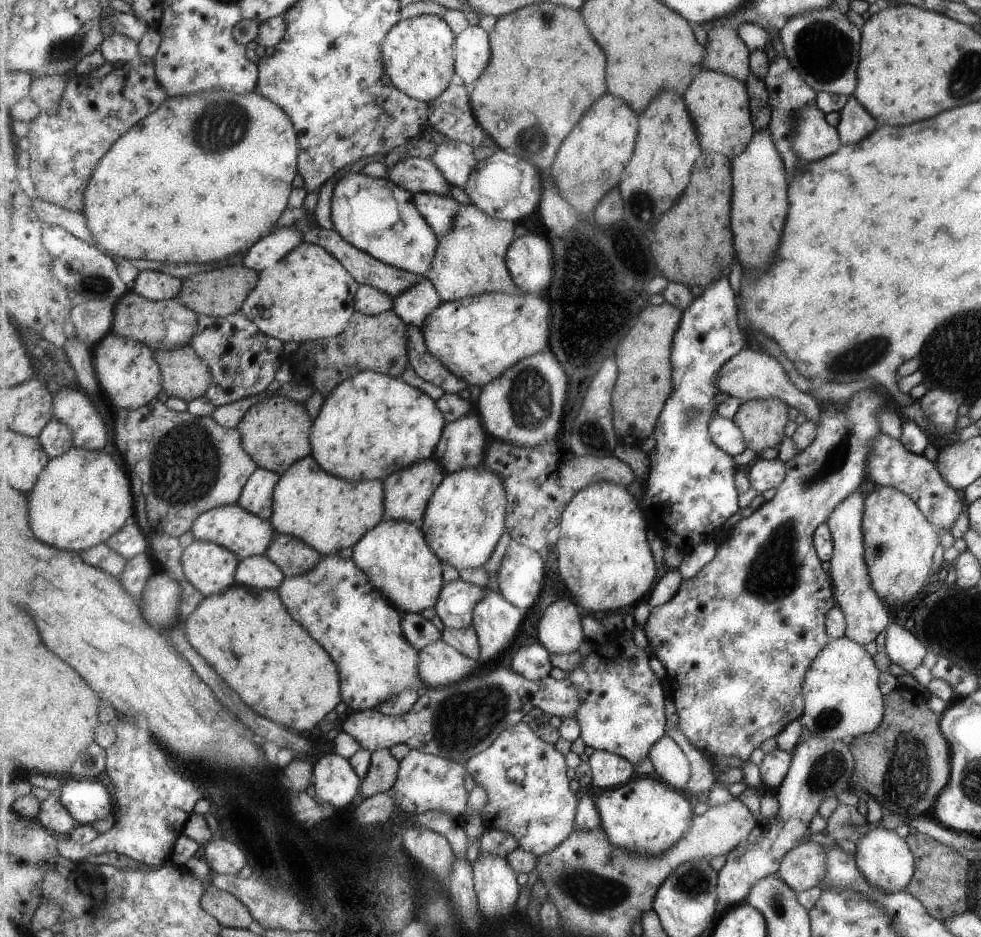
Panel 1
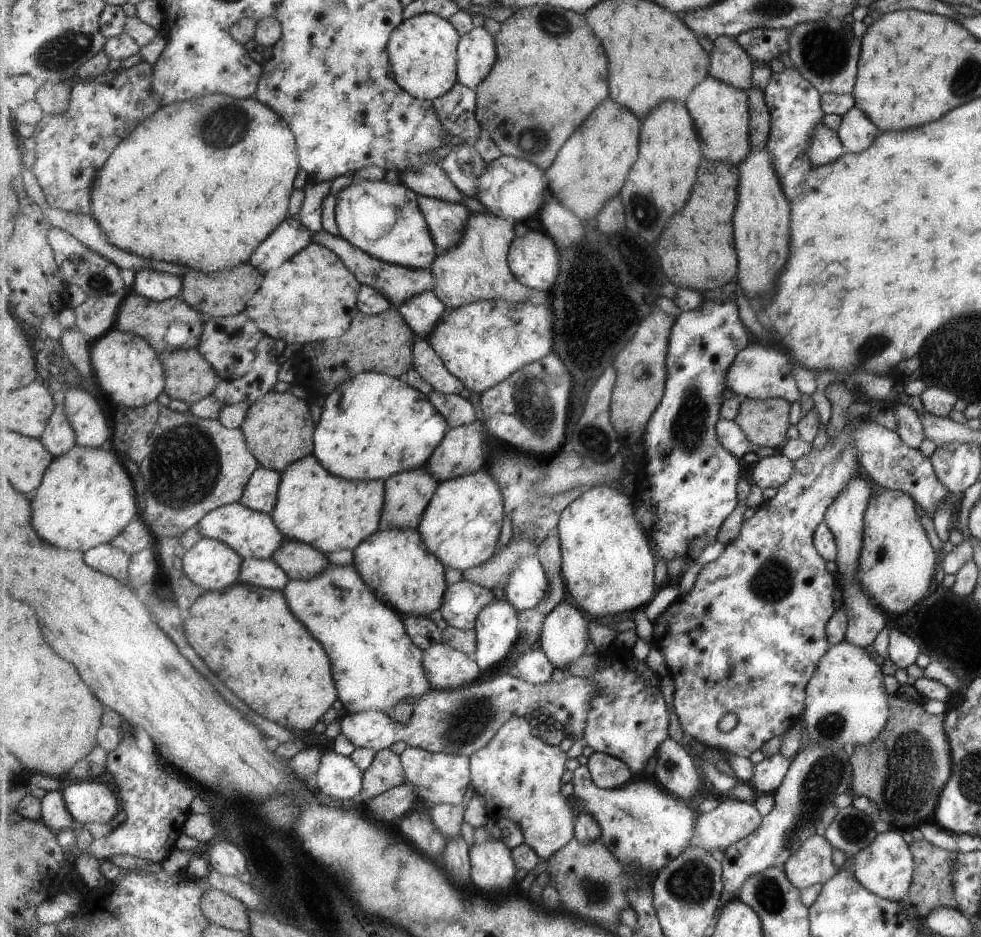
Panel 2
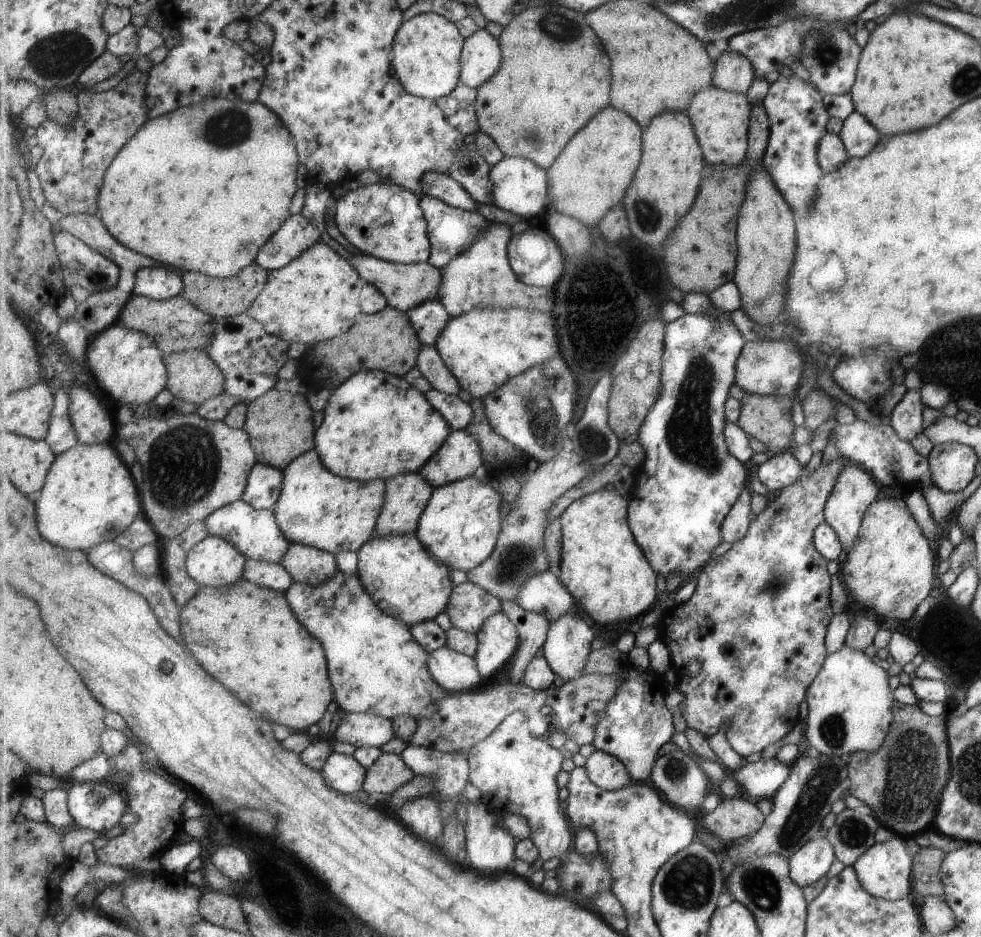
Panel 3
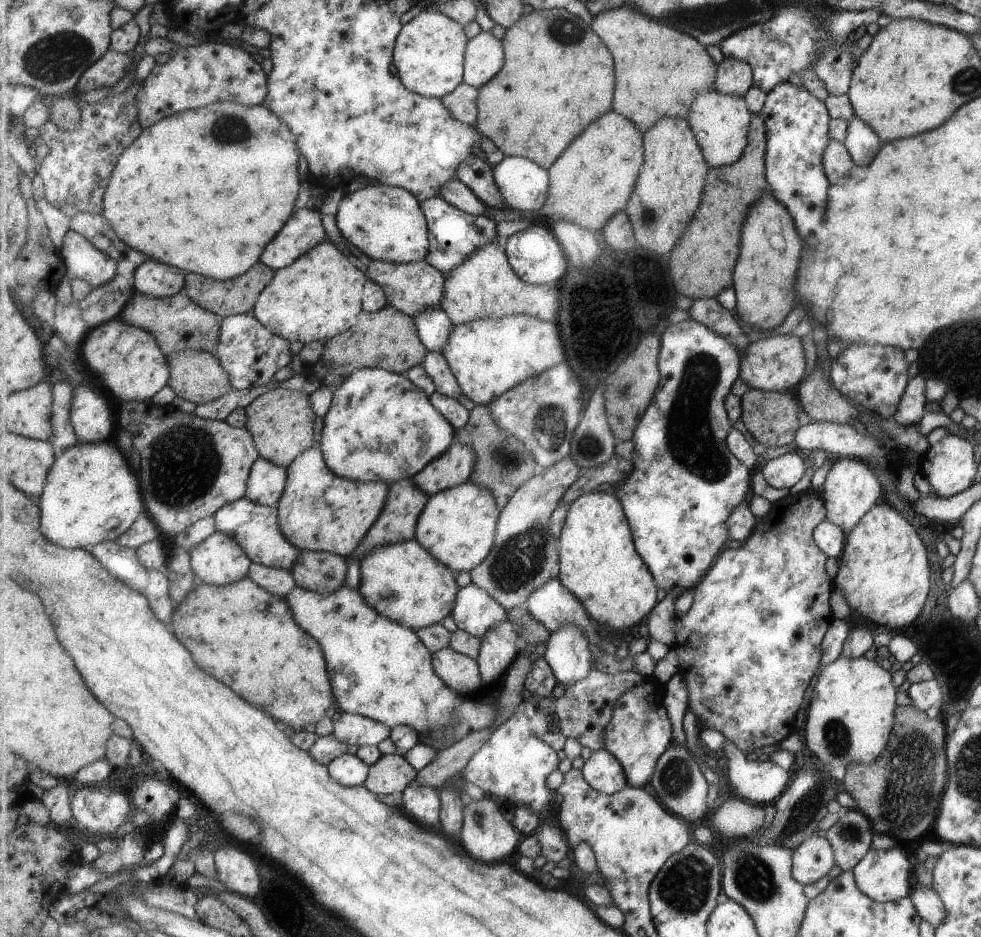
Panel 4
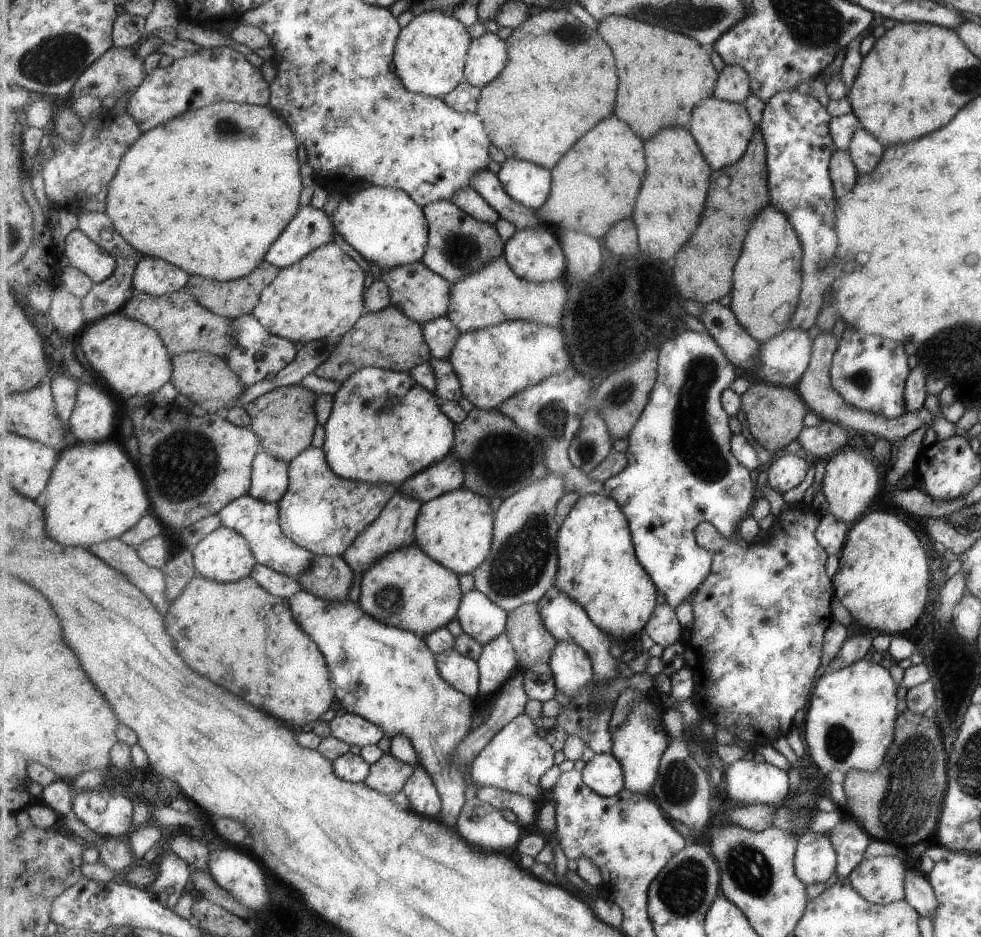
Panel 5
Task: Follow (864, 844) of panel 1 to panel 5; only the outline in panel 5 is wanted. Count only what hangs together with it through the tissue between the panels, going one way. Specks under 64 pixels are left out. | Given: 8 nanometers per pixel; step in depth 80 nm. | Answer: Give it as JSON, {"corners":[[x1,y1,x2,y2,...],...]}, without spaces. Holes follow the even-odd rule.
{"corners":[[902,852,895,856,863,859,848,878,855,892,873,905,899,901,906,895]]}

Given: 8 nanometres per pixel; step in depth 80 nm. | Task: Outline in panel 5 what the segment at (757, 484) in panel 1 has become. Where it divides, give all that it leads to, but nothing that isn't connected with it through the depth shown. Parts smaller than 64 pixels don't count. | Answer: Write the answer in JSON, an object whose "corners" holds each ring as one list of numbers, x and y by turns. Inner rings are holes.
{"corners":[[795,454,777,455,768,468,767,482,773,490,782,494,803,482,808,466,809,463]]}

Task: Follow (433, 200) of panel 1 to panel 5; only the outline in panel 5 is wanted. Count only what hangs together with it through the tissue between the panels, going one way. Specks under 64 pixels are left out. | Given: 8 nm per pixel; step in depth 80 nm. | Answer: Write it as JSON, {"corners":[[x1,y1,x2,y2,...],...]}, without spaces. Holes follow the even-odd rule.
{"corners":[[437,200,427,204,424,212,430,222,431,234,429,248,422,262,452,284,457,284,467,274,483,268,489,260,494,260,506,252,506,243,499,236,495,224,476,220,449,200]]}

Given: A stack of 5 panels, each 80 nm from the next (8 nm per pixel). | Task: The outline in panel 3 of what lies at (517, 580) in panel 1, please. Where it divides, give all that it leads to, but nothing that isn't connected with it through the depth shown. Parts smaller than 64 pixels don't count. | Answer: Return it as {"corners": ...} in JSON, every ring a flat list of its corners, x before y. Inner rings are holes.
{"corners":[[551,570,529,576,515,602,527,611,543,612,550,620,575,613,575,609,580,607,559,575]]}

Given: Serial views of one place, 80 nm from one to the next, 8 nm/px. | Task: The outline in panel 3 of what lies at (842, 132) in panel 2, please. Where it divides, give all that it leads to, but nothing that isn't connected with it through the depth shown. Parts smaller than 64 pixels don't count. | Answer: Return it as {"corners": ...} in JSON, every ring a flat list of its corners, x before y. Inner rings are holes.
{"corners":[[851,112,842,121,838,137,848,157,861,158,879,141,879,132,859,112]]}

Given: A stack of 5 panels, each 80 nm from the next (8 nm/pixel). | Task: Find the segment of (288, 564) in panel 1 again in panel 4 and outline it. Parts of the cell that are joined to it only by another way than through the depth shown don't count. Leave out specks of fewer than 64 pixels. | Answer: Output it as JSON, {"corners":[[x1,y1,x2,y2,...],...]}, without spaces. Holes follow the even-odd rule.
{"corners":[[301,549,301,556,295,560,291,572,299,587,321,594,333,594,347,580,349,566,345,559,326,551]]}

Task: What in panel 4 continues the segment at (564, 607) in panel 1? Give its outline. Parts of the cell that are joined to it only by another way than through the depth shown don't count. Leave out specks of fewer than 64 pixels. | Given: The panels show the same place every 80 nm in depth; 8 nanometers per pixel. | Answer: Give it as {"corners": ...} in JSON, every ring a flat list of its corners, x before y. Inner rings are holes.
{"corners":[[569,624,553,632,545,644,544,658,565,688,585,680,594,670,591,642,581,628]]}

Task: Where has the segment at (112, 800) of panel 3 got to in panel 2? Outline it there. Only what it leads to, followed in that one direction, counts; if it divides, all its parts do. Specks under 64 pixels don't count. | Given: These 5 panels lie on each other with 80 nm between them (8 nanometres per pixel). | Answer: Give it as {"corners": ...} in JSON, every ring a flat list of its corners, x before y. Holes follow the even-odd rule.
{"corners":[[97,779,75,782,64,790,64,795,77,825,109,823,119,812,115,792,107,784,97,782]]}

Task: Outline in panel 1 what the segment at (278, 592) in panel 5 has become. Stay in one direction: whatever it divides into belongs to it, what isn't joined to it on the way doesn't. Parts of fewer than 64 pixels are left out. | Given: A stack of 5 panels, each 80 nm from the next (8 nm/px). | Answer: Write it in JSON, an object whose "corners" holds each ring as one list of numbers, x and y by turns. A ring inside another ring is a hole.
{"corners":[[267,555,243,559,236,572,237,583,258,589,279,590,286,577,283,569]]}

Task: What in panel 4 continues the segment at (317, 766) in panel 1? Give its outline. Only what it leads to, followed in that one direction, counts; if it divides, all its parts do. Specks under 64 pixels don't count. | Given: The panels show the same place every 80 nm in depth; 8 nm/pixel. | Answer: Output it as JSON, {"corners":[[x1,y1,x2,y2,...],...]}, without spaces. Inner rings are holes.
{"corners":[[341,754,328,766,330,776,341,786,363,786,370,767,356,754]]}

